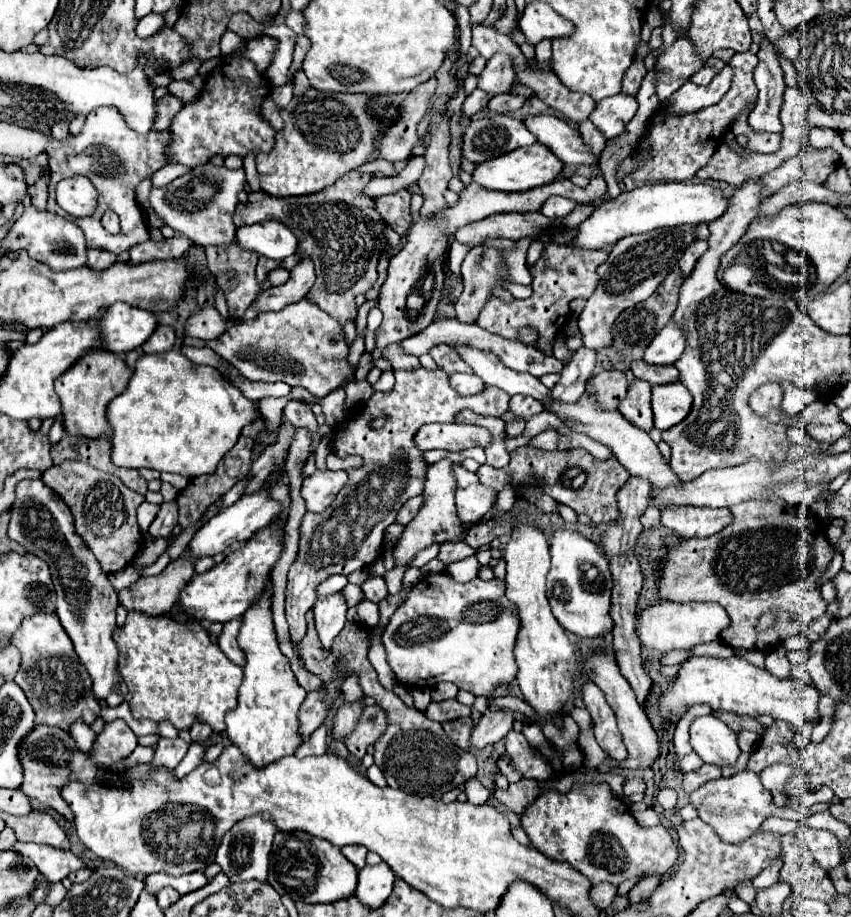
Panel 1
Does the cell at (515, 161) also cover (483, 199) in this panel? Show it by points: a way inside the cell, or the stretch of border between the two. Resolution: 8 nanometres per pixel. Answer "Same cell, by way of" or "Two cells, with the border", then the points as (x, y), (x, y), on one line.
Two cells, with the border (473, 181), (489, 190), (513, 193), (524, 192), (525, 190), (532, 190), (533, 188), (550, 184), (560, 179), (563, 175)

